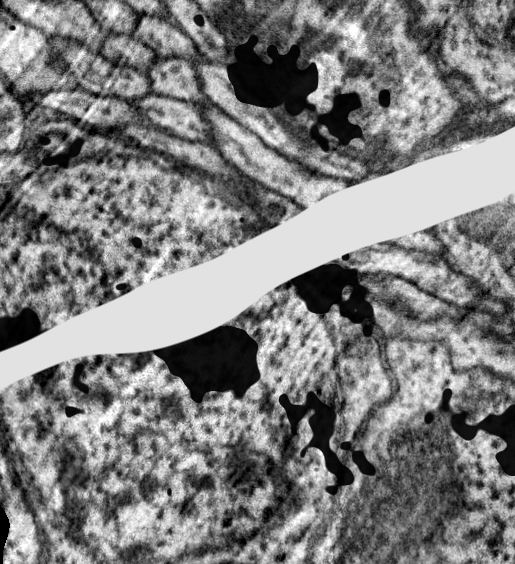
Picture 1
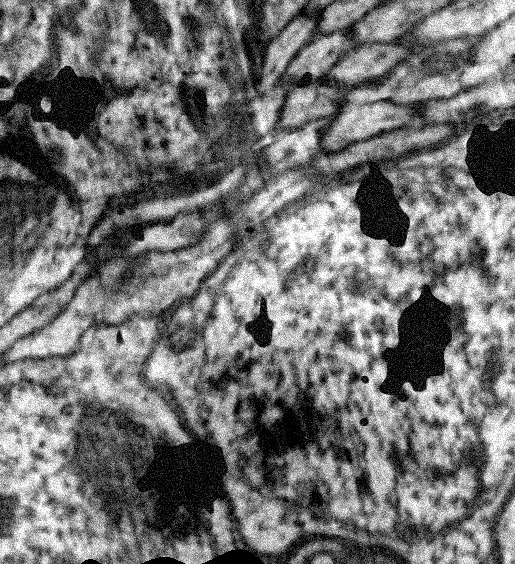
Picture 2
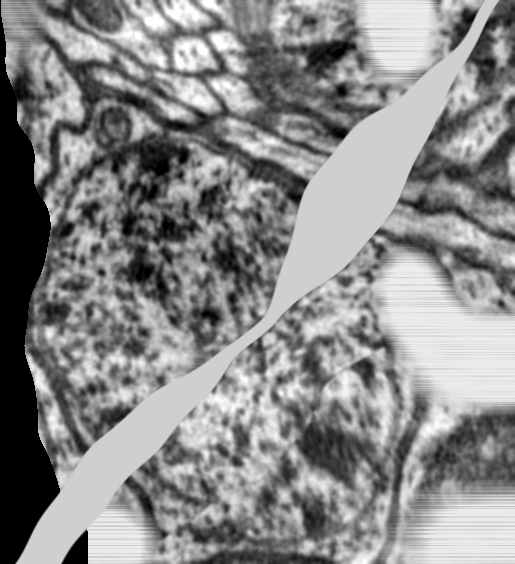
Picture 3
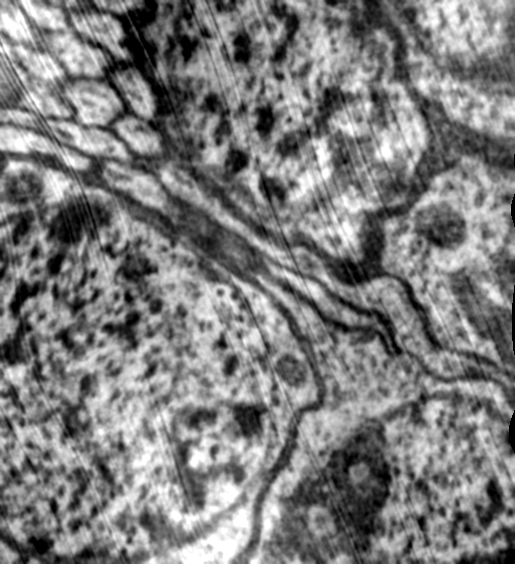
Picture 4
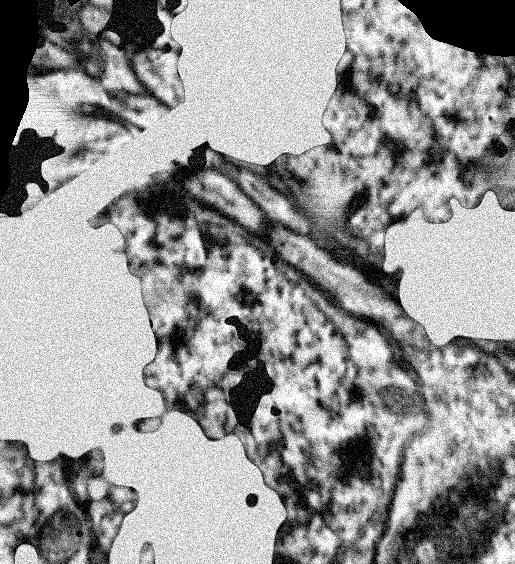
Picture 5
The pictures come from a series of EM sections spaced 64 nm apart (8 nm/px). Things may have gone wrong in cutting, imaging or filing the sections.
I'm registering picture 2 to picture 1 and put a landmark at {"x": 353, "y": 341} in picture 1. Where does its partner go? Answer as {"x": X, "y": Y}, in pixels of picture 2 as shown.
{"x": 186, "y": 333}

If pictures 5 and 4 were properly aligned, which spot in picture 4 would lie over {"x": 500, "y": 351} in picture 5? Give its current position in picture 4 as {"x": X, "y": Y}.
{"x": 387, "y": 323}

